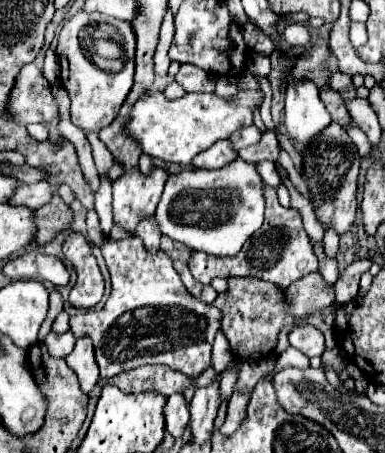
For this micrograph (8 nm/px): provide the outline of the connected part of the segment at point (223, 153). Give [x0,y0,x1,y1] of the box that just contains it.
[191,140,235,170]

